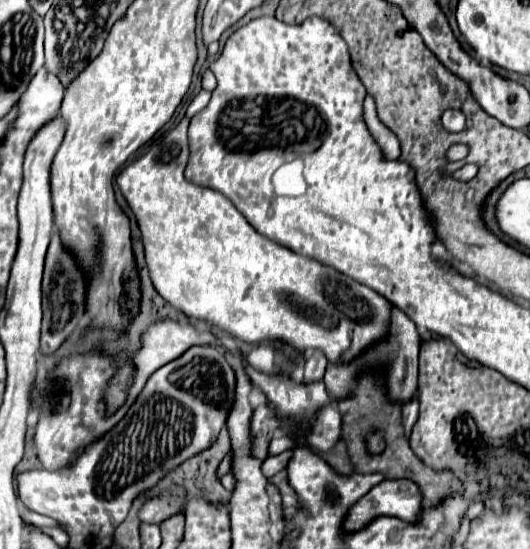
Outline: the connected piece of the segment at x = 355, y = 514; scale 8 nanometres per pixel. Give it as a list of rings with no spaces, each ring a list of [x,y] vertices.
[[[383,481],[375,485],[367,495],[363,495],[347,513],[343,521],[345,533],[361,531],[375,517],[399,517],[399,519],[415,519],[421,511],[421,491],[413,481]]]

